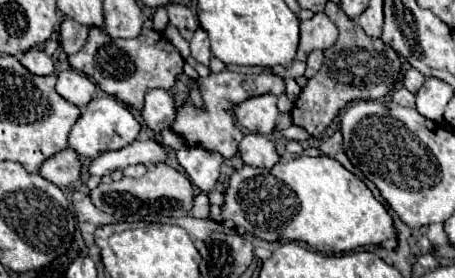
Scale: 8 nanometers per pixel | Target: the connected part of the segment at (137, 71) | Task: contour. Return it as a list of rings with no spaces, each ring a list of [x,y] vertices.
[[[90,28],[86,46],[78,50],[78,54],[68,56],[68,64],[72,70],[88,76],[102,92],[114,96],[126,106],[140,110],[144,106],[144,94],[152,88],[170,90],[178,74],[182,74],[184,60],[180,52],[168,42],[162,32],[144,28],[140,36],[130,40],[110,38],[100,28]]]

